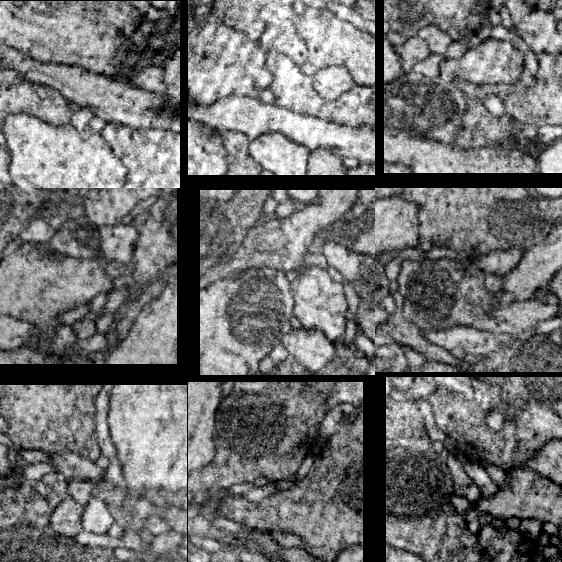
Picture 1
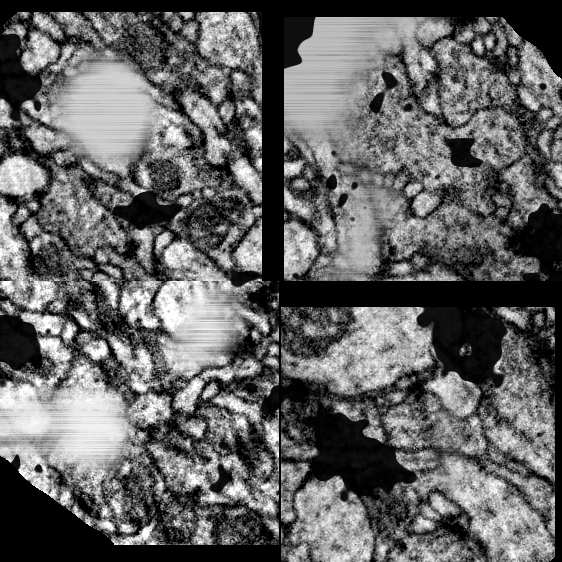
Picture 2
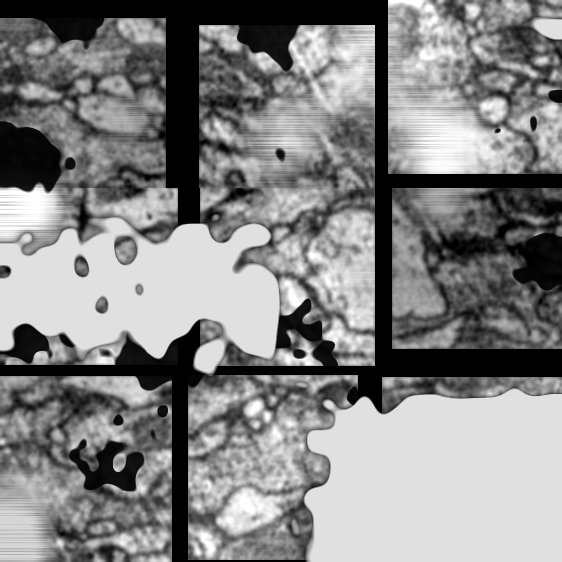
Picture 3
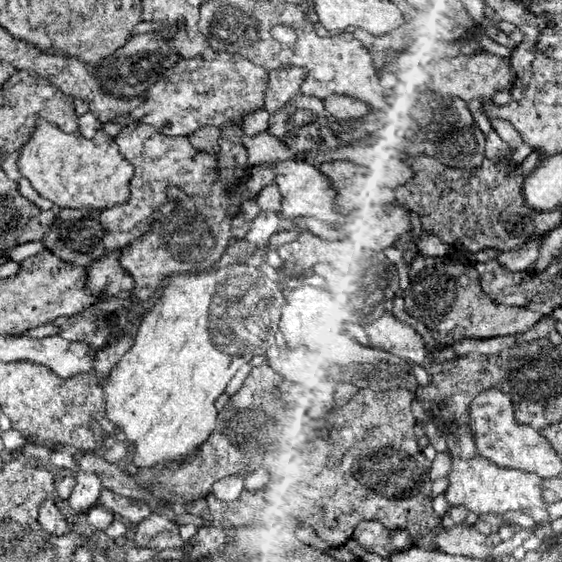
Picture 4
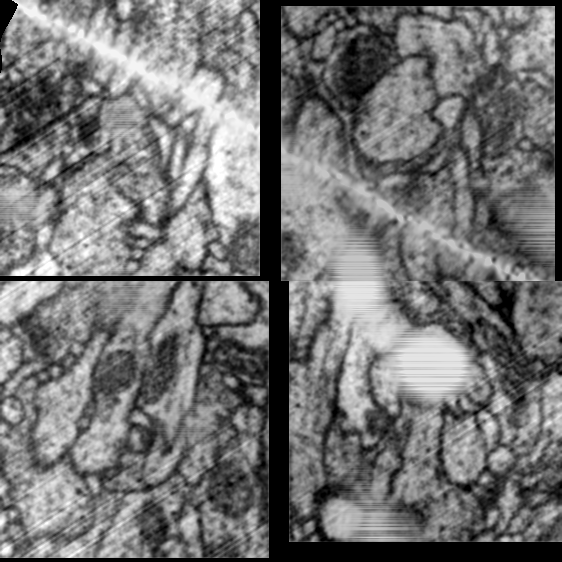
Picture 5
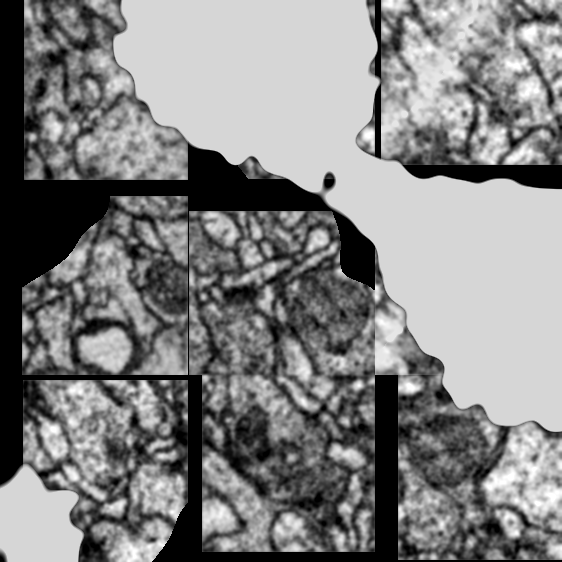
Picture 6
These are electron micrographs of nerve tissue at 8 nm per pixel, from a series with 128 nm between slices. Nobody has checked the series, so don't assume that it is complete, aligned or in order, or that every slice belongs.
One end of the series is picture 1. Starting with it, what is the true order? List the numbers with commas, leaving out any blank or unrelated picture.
1, 4, 2, 5, 3, 6

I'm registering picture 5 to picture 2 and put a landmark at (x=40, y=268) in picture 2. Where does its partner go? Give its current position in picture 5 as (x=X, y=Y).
(x=408, y=459)

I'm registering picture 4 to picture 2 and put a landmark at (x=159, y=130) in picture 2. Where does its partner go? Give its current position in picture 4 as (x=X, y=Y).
(x=471, y=317)

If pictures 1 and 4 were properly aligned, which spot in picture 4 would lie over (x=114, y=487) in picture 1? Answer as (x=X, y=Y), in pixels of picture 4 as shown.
(x=103, y=482)

